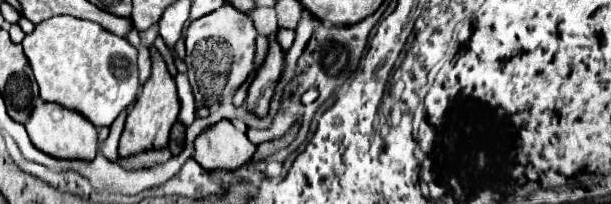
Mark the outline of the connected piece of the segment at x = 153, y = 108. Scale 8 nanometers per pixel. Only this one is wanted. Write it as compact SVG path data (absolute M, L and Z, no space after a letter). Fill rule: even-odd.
M151 46L149 50L151 50L151 60L153 60L151 78L145 82L145 86L141 90L141 96L137 98L131 112L127 114L127 122L125 122L121 140L119 140L119 156L121 158L129 158L129 156L145 152L145 150L167 148L169 130L175 124L177 114L179 114L179 98L177 98L175 80L167 72L167 66L165 66L161 54L155 50L155 46Z

